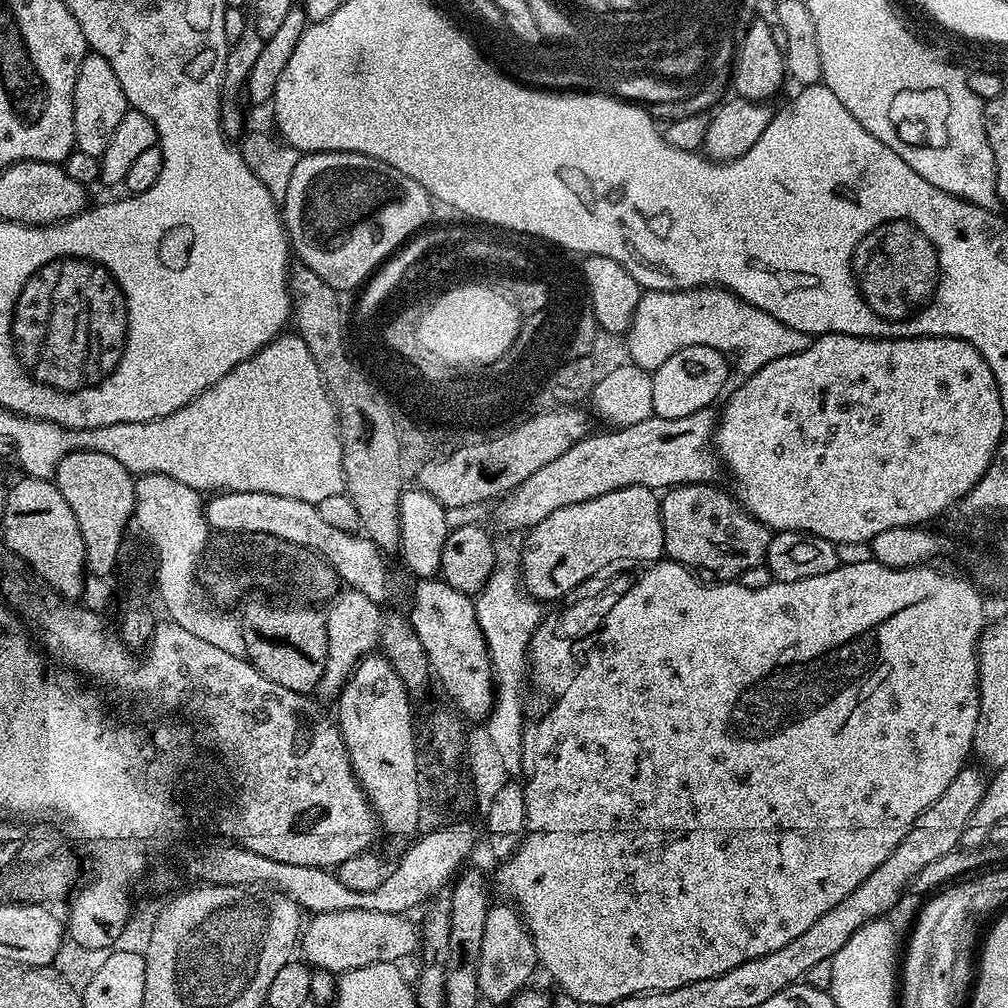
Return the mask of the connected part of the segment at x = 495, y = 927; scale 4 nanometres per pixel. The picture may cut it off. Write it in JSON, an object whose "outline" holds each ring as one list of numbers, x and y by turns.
{"outline":[[508,902,493,903,486,914,486,926,482,930,482,958,478,958,478,986,480,987,481,997,492,1004,504,1004,523,992,525,988,533,983,532,975,538,972,538,961,532,936,528,933,528,927,524,924,515,907]]}

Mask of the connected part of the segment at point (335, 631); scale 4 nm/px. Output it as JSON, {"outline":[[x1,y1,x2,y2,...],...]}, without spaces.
{"outline":[[355,590,344,591,348,592,342,593,333,602,332,609,327,609,326,612,328,653,326,654,326,670,322,674,318,688,332,698,339,697,356,664,379,645,382,627,382,615,380,616,379,608,381,605,377,601]]}

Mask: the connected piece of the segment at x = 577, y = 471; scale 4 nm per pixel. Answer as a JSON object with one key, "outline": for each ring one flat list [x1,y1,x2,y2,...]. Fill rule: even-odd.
{"outline":[[703,408,694,414,686,414,686,418,662,418,653,414,649,420,625,428,616,426,608,430,612,432,600,432,597,436,589,434,574,446,570,446,566,454,554,458,554,462,546,462,542,470,534,470,534,474,530,474,526,482,522,482,512,489,510,494,505,495,495,505,496,520,504,528,530,530,535,524,542,522,542,518,554,514,554,510,562,510,562,506,574,506,574,502,590,502,590,498,602,498,602,494,622,490,626,486,667,490,675,488,677,484,703,484,715,481,715,476,722,472,722,461,714,451,717,427,717,413,712,408]]}

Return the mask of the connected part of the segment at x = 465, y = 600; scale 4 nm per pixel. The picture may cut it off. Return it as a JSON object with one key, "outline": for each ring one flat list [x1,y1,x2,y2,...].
{"outline":[[424,578,417,584,420,585,412,592,412,609,406,612,406,618,426,650,431,675,440,679,449,698,457,704,455,707,461,717,487,721,494,699,492,659,486,638,478,626,473,597,454,590,454,586,442,578]]}

